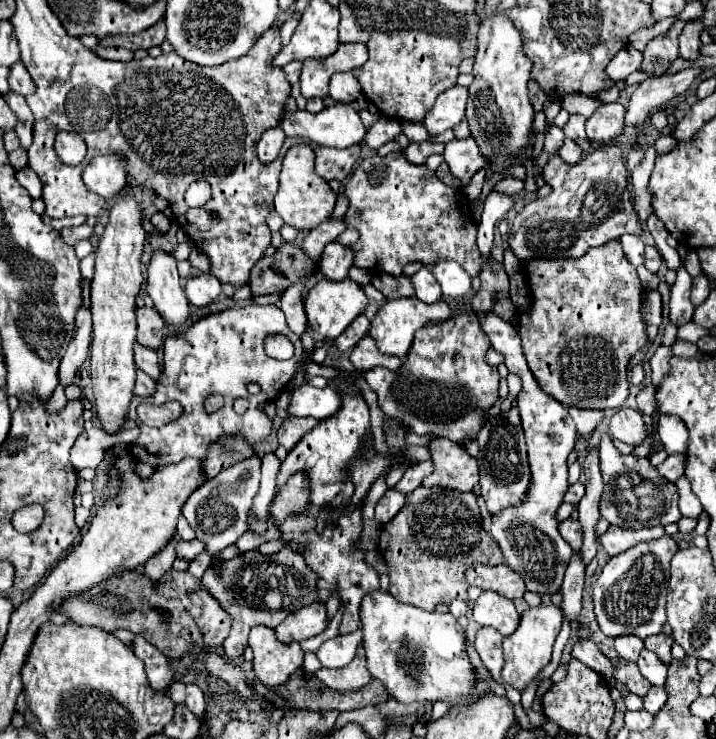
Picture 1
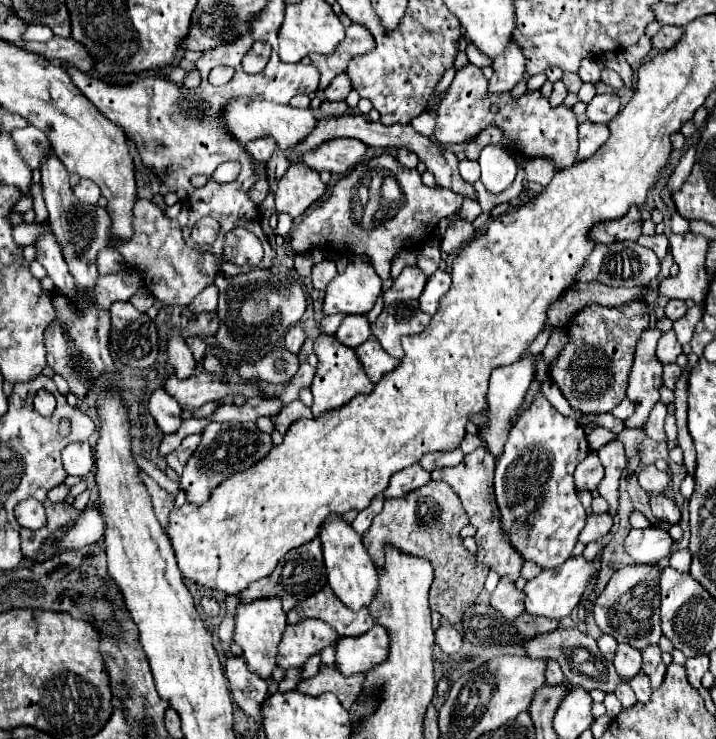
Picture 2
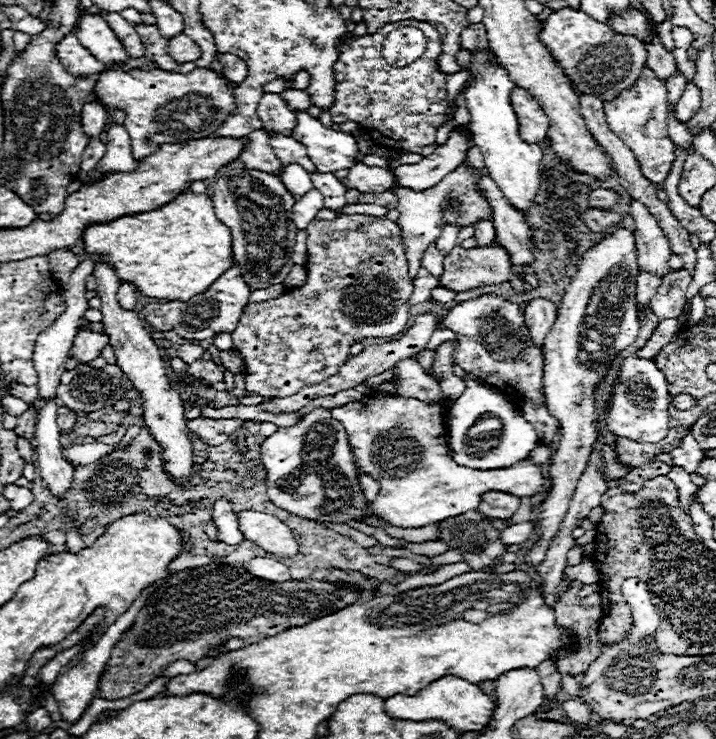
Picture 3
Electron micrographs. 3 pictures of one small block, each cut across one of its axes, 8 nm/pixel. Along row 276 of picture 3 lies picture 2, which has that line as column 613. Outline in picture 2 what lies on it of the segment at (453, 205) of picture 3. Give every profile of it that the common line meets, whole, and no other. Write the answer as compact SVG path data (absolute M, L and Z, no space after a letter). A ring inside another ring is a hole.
M624 398L624 400L612 410L612 414L614 414L616 418L620 418L620 420L630 418L630 416L632 416L632 402L630 402L628 398Z

